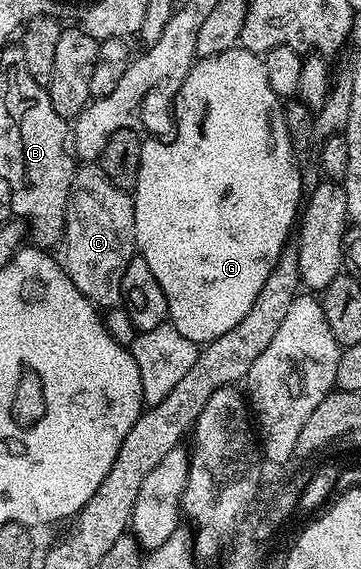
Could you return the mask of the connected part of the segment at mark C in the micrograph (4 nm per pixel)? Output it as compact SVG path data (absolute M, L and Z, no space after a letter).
M98 163L79 164L68 188L70 199L66 202L64 230L66 274L99 310L117 309L122 304L124 271L128 271L128 263L136 255L133 196L113 185Z

